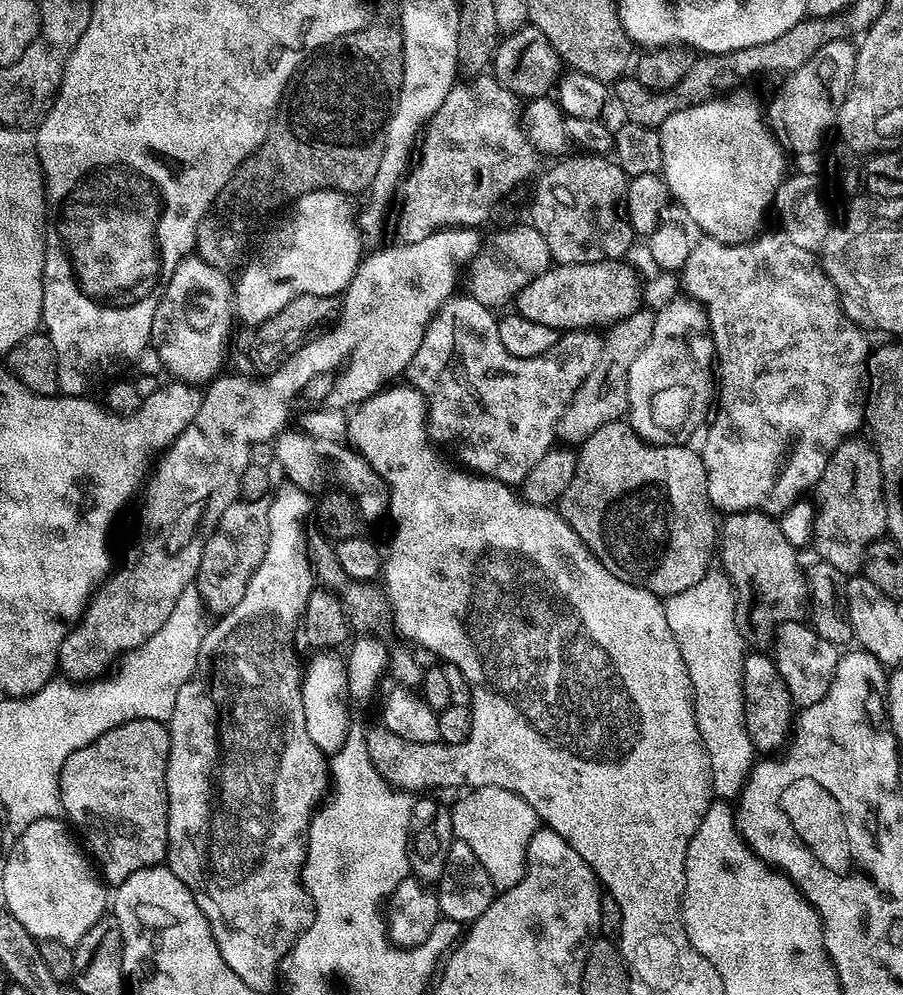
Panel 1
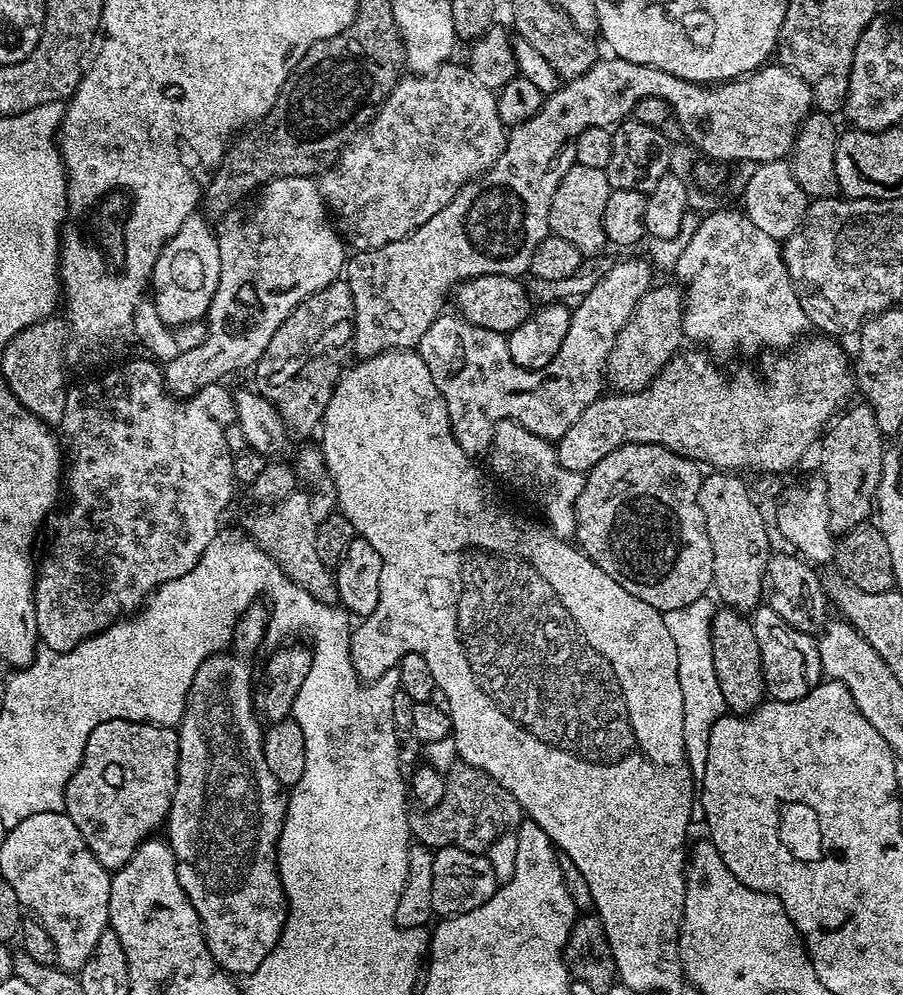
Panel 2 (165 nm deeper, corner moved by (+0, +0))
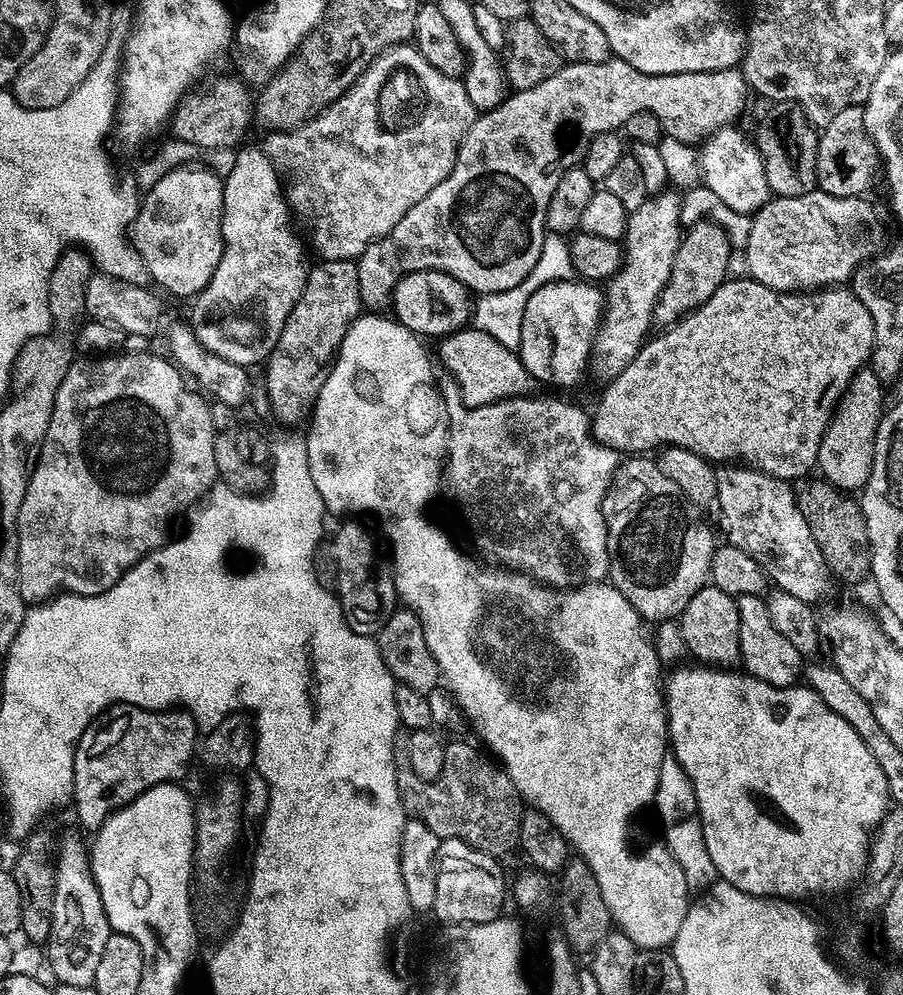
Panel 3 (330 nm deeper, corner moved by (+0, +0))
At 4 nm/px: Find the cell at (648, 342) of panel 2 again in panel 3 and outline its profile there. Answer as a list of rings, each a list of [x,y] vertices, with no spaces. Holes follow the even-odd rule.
[[[708,218],[693,223],[683,233],[678,250],[674,254],[670,278],[661,290],[660,297],[656,299],[655,323],[671,326],[698,306],[702,306],[702,302],[706,302],[706,298],[710,298],[710,294],[714,294],[714,290],[718,290],[718,286],[724,283],[729,275],[728,259],[731,256],[734,256],[733,246],[720,225]]]

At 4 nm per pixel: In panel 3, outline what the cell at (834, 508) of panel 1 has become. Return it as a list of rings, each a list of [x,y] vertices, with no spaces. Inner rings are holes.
[[[870,366],[859,368],[854,378],[850,378],[842,398],[836,403],[836,411],[832,413],[832,418],[824,431],[816,455],[819,475],[834,487],[849,494],[863,489],[865,482],[870,478],[874,462],[874,442],[880,419],[886,411],[884,392],[885,385],[880,383],[880,379]]]

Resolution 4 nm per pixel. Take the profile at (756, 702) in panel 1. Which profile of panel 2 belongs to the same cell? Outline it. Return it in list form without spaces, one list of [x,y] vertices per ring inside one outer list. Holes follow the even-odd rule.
[[[717,607],[712,619],[712,649],[714,674],[718,674],[718,686],[722,686],[725,709],[732,714],[756,711],[765,703],[766,693],[762,674],[762,654],[758,650],[758,638],[754,638],[751,619],[735,608]]]

